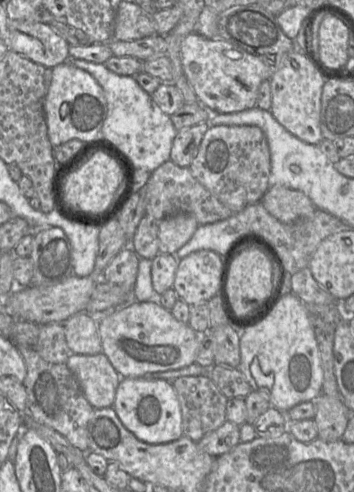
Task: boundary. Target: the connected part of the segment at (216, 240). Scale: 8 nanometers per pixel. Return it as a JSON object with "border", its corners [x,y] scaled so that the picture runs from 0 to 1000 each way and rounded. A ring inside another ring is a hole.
{"border":[[[667,437],[602,453],[568,455],[540,486],[497,512],[497,520],[517,524],[556,508],[599,508],[627,524],[658,494],[706,478],[715,474],[701,470],[701,457],[678,449]]]}

